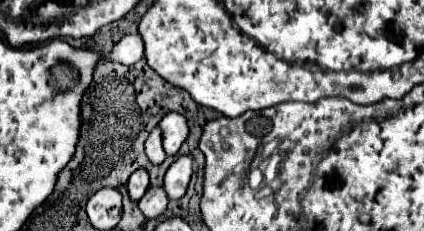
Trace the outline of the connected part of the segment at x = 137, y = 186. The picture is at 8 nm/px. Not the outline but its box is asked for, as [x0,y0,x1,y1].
[128,168,148,202]

